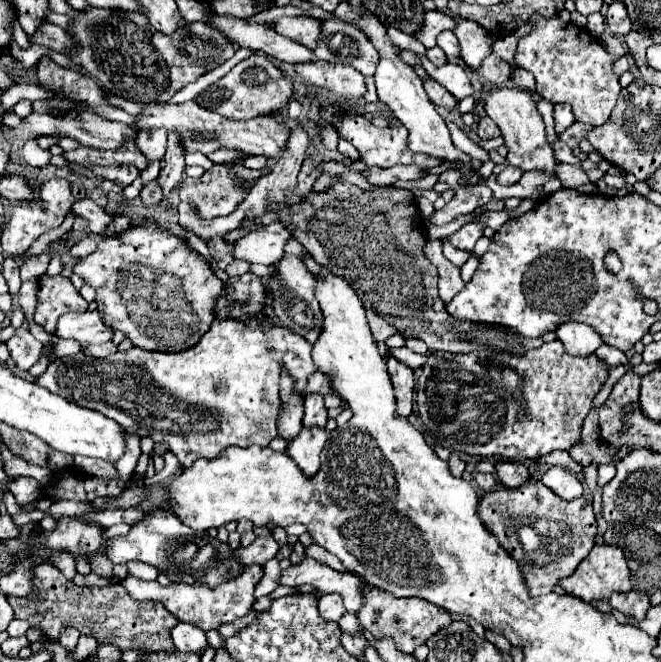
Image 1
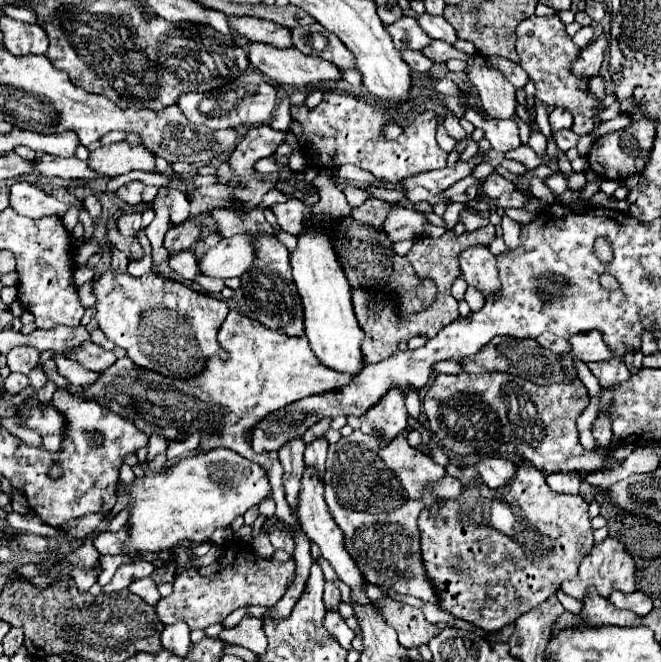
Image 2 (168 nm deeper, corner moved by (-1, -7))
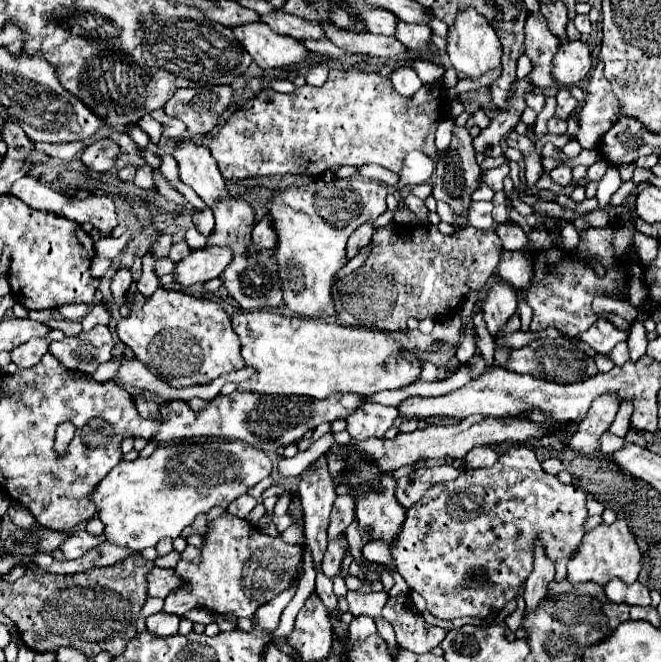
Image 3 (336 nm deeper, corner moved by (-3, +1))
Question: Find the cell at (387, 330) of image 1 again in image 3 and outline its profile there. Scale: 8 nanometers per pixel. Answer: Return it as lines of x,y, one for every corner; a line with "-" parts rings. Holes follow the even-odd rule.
391,223
387,227
377,229
373,235
373,251
363,267
345,275
337,281
335,297
337,297
337,319
341,325
367,327
377,331
405,331
407,319
439,319
457,311
459,301
471,289
479,289
493,275
499,253
503,249
499,235
495,229
477,229
465,227
457,235
443,235
437,225
397,225

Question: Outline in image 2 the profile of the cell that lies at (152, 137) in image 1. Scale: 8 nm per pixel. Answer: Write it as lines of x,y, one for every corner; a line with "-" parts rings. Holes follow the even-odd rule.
123,141
123,143
105,145
93,151
89,155
89,165
103,177
117,177
117,175
129,173
131,169
153,171
155,155
143,145
131,147
127,141

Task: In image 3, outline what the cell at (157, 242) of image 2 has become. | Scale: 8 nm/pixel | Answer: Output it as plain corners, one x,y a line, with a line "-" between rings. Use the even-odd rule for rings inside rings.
145,253
145,257
143,257
143,273
141,273
139,281
137,281
137,289
147,293
147,295
153,295
153,291
159,287
159,279
155,275
155,263
157,263
157,257

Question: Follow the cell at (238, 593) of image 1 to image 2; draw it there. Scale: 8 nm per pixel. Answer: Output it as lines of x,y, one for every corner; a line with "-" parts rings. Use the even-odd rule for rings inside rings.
227,543
219,559
217,573
201,577
197,571
183,571
173,581
173,593
161,599
155,607
163,625
185,621
191,629
205,629
213,623
221,623
231,611
239,607
260,605
272,607
285,594
289,584
295,578
295,561
285,563
277,559
259,557
247,543

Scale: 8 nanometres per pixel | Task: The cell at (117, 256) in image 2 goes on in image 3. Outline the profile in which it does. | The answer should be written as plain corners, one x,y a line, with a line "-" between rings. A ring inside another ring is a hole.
125,267
117,269
111,277
111,293
113,293
113,299
119,307
123,305
123,297
129,291
129,285
131,285
131,271

